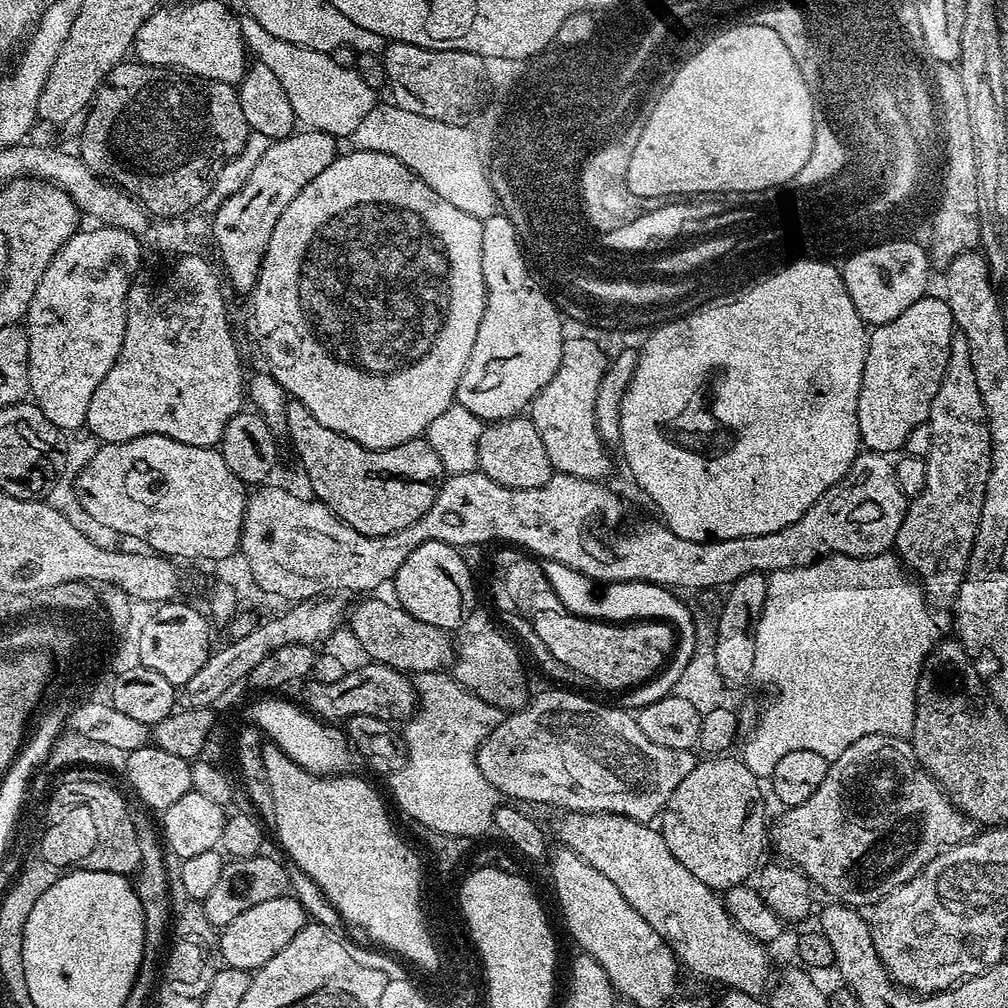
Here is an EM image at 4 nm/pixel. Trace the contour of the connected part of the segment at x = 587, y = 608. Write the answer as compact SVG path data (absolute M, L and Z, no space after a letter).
M544 560L544 573L554 586L554 594L558 594L561 609L573 612L576 616L587 616L589 620L601 622L667 622L672 625L676 635L684 632L684 640L692 640L696 635L697 621L692 621L692 612L679 600L675 591L663 588L660 584L645 584L643 580L628 580L625 584L615 582L600 583L578 570L570 570L570 566L562 566L562 562Z

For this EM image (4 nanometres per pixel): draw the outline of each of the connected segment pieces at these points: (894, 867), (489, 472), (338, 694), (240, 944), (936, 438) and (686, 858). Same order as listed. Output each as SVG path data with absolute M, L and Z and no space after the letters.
M870 734L866 738L858 738L858 742L854 742L854 746L846 746L846 750L842 750L839 758L831 761L826 770L826 778L822 778L822 786L818 786L818 790L814 790L814 794L810 794L810 798L806 798L806 802L802 802L798 806L781 811L780 825L776 829L771 829L770 844L776 847L776 852L781 861L787 862L793 868L800 869L817 889L820 888L824 892L829 892L829 897L839 898L843 903L849 906L871 906L877 900L881 900L886 894L890 894L898 886L902 886L906 882L910 882L910 878L920 872L931 860L938 858L938 854L942 854L947 848L952 848L955 844L960 844L964 840L970 840L977 835L978 825L976 821L965 816L951 800L948 799L943 788L940 787L931 774L918 762L918 758L914 754L911 743L902 736L883 736L882 734Z
M524 414L498 420L484 427L482 438L478 438L478 468L491 480L507 488L537 488L550 482L554 475L546 446L542 446L542 437L531 418Z
M375 662L365 663L365 668L345 671L338 682L318 684L308 682L303 685L307 711L325 722L347 722L354 715L374 715L403 721L411 717L417 707L416 690L413 681L397 668Z
M292 894L270 898L270 902L262 902L246 910L246 914L238 914L238 918L219 933L220 959L229 968L241 968L243 972L251 973L270 962L278 950L286 947L304 929L305 923L304 908Z
M958 330L952 333L946 374L938 386L938 394L934 394L926 423L932 428L932 445L926 457L928 485L922 494L911 497L894 548L933 601L952 602L964 581L964 571L970 562L970 550L978 534L986 482L992 469L988 415L982 394L978 394L978 382L974 382L966 334Z
M725 754L719 758L704 758L696 763L690 774L682 778L678 790L670 794L668 805L658 817L658 831L663 836L670 854L698 878L706 887L725 890L743 885L748 875L757 871L761 863L760 855L766 848L766 828L764 832L764 800L760 797L761 781L744 765L743 759L731 760Z

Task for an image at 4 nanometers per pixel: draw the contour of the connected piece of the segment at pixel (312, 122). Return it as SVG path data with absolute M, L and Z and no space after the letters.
M247 14L240 16L240 29L247 51L259 63L270 66L278 82L282 82L282 90L286 90L286 98L290 98L290 106L294 106L297 121L305 129L337 138L351 137L358 130L358 122L376 107L378 97L372 93L371 86L354 69L332 60L336 58L329 53L282 42L274 38L274 34L262 30L256 19Z

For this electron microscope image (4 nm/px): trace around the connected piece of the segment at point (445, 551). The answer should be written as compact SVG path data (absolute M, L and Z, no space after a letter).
M422 542L422 546L415 548L396 571L394 600L414 618L430 626L453 630L471 614L476 604L476 584L472 578L474 572L467 568L457 545Z

